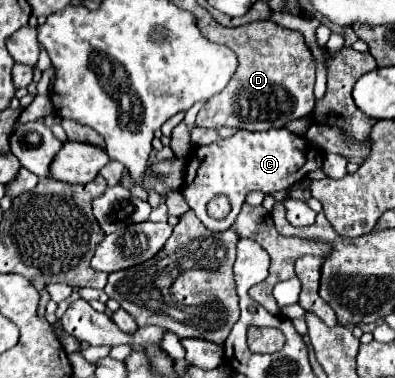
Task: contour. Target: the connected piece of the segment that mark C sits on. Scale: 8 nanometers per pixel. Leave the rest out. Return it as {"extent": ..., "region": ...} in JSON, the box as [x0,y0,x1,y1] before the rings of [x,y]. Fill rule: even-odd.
{"extent":[181,128,323,232],"region":[[[279,128],[279,130],[269,130],[269,132],[247,132],[247,130],[241,130],[237,132],[235,136],[231,138],[225,138],[225,140],[217,140],[213,144],[207,144],[207,146],[195,146],[191,156],[189,156],[189,162],[187,162],[187,170],[185,170],[185,184],[181,188],[181,194],[185,196],[187,204],[195,210],[197,218],[201,218],[201,222],[209,228],[209,230],[215,230],[215,232],[223,232],[227,230],[233,220],[237,218],[237,214],[241,211],[241,204],[245,200],[245,194],[251,192],[251,190],[261,190],[265,194],[273,194],[273,192],[279,192],[279,190],[285,190],[285,188],[291,188],[293,184],[301,182],[311,170],[319,168],[323,162],[323,156],[321,156],[321,150],[319,148],[313,148],[313,144],[309,144],[303,136],[297,136],[293,132],[289,132],[287,128]],[[215,196],[227,196],[229,198],[229,204],[231,204],[231,212],[223,218],[223,220],[217,220],[213,216],[207,214],[207,204],[211,202],[211,198]]]}

